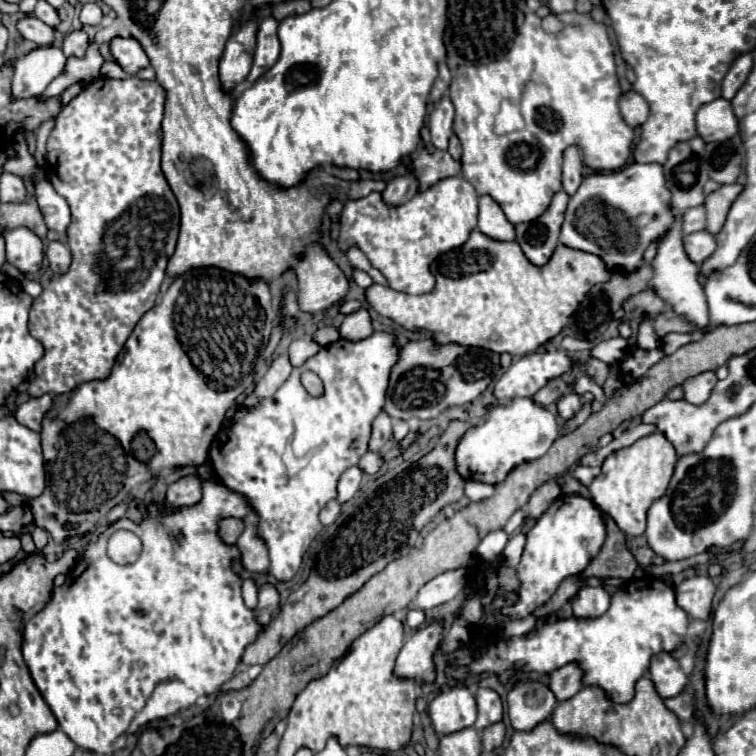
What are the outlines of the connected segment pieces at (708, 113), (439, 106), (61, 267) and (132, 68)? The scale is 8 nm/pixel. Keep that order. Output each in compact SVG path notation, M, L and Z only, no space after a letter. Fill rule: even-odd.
M719 97L711 103L705 103L697 111L697 135L705 143L727 141L737 133L737 117L727 99Z
M443 95L437 103L435 109L429 115L429 131L431 131L431 143L437 149L447 149L449 137L453 133L453 103L449 95Z
M51 241L47 251L45 251L45 255L47 255L49 267L51 267L51 271L55 275L63 275L69 269L69 265L71 265L71 251L61 241Z
M115 37L111 41L111 53L113 53L113 59L123 67L123 71L127 75L135 75L139 69L149 67L149 59L147 59L145 51L131 37L129 39Z

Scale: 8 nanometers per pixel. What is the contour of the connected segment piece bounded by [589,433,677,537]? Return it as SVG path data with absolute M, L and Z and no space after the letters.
M651 433L635 441L631 447L611 453L603 461L599 479L595 479L589 485L591 499L601 511L613 517L613 521L625 535L629 537L643 535L647 509L665 493L675 469L675 461L677 453L671 447L671 443L661 433Z

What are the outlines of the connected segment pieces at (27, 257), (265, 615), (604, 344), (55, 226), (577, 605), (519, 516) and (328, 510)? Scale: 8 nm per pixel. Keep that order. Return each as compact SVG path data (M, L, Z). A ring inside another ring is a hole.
M17 227L5 233L7 263L21 273L37 273L43 261L43 243L27 227Z
M265 583L259 589L259 603L257 603L255 613L257 613L257 619L259 619L261 625L267 625L271 621L271 613L279 609L277 597L279 597L279 591L269 583Z
M622 337L600 340L591 350L590 357L597 358L608 365L618 365L628 352L628 341Z
M41 179L37 183L35 197L37 197L39 209L45 217L47 227L57 233L65 233L71 223L71 213L69 213L67 201L53 189L53 185L47 179Z
M583 587L573 599L573 617L591 619L609 609L609 593L603 587Z
M519 509L519 511L515 511L513 515L511 515L511 519L507 521L507 525L505 525L505 531L511 535L511 533L515 533L521 525L523 525L523 519L527 517L527 511L523 511L523 509Z
M329 501L329 503L323 507L323 511L319 513L319 521L321 521L323 525L331 525L331 523L337 519L339 513L341 513L341 505L339 505L337 501Z

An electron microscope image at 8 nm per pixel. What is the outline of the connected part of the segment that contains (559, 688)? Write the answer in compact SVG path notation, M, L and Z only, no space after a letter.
M567 663L555 669L551 673L549 687L555 693L557 701L565 701L573 697L583 687L583 669L579 667L579 663Z

